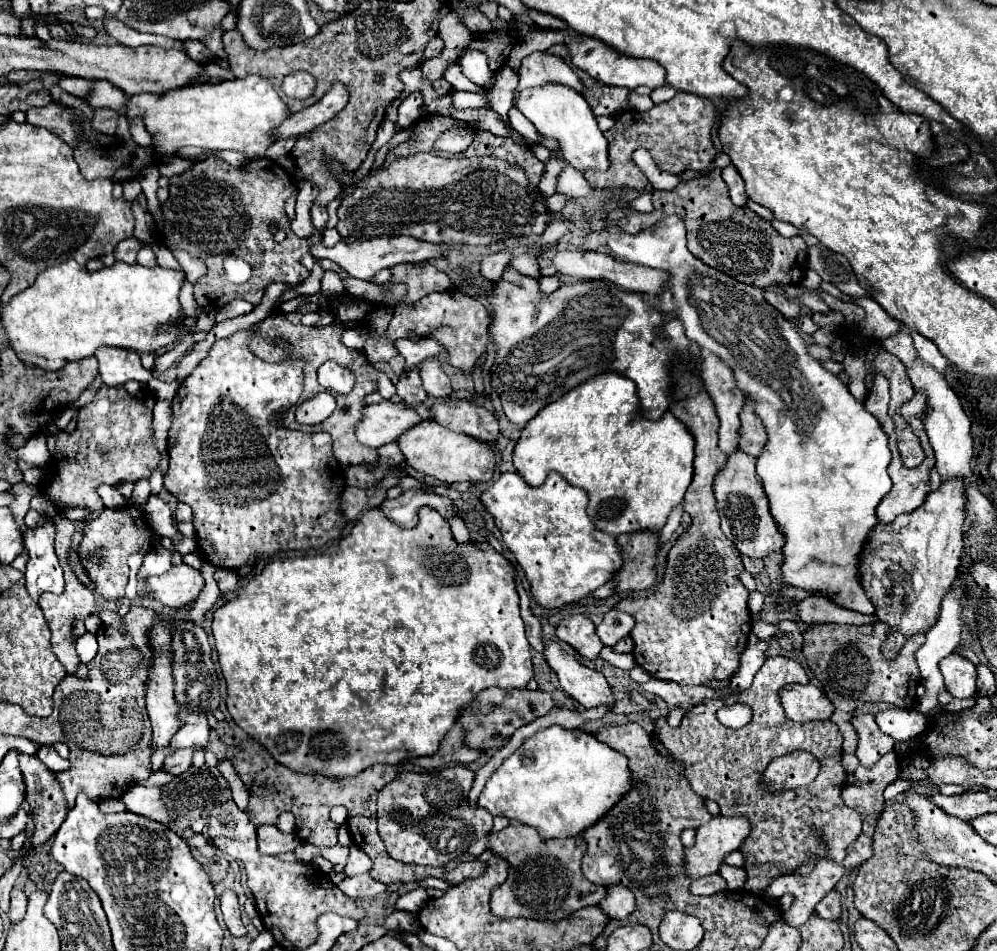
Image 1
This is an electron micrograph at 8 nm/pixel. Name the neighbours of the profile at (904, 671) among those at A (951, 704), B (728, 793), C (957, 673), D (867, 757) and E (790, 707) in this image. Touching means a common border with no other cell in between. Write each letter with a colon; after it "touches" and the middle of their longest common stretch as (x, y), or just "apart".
A: apart
B: touches (840, 732)
C: apart
D: touches (855, 731)
E: touches (831, 702)

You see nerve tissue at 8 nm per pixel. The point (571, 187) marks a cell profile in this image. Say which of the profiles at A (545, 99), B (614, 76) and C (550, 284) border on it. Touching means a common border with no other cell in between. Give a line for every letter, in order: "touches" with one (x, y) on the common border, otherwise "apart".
A: touches (574, 168)
B: apart
C: apart

